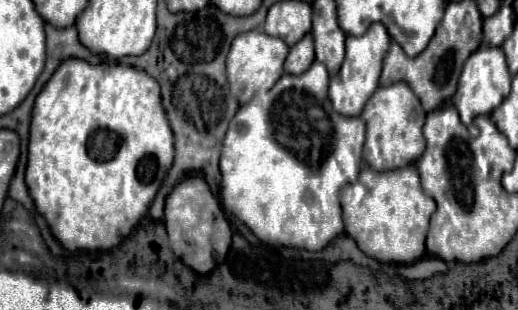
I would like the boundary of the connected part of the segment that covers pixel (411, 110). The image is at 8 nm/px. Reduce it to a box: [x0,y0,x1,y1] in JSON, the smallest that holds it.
[360,82,426,170]

